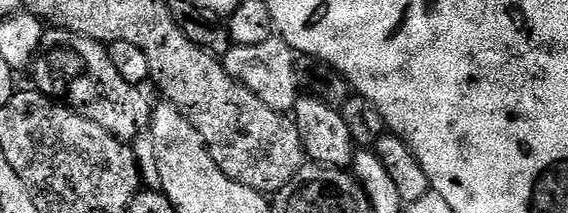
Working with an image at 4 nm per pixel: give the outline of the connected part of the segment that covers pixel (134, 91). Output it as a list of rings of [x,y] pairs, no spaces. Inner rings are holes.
[[[66,33],[61,38],[62,43],[56,44],[47,53],[46,59],[37,60],[38,72],[34,75],[38,82],[35,83],[37,90],[43,93],[51,90],[50,79],[46,76],[49,71],[54,75],[74,75],[64,96],[70,110],[88,117],[88,121],[100,125],[100,129],[108,129],[108,133],[120,140],[134,141],[137,135],[145,136],[150,130],[150,118],[154,112],[154,103],[145,95],[145,90],[132,86],[124,81],[124,77],[120,77],[120,73],[116,73],[109,50],[103,44],[83,35]]]

